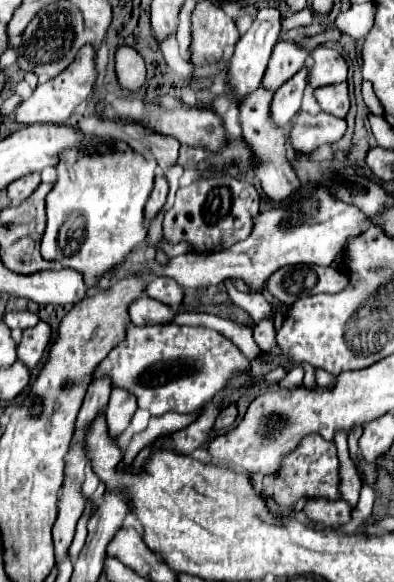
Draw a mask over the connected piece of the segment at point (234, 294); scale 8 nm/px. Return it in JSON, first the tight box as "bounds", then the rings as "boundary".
{"bounds":[224,278,272,323],"boundary":[[[230,278],[226,279],[224,284],[227,290],[231,289],[231,293],[227,294],[233,304],[250,314],[254,323],[270,315],[272,307],[261,293],[251,294],[239,292],[233,286]]]}

